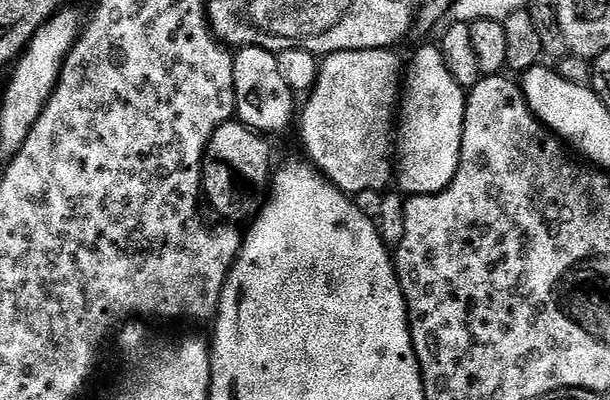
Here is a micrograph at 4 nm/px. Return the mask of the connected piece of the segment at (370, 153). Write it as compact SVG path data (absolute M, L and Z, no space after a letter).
M363 49L362 51L340 51L334 55L324 56L320 60L317 72L317 84L312 91L308 92L305 108L300 108L299 123L301 119L301 143L305 146L308 162L312 163L330 183L334 183L340 191L350 197L356 197L364 190L384 192L388 183L392 184L395 179L395 116L398 114L398 103L403 90L403 62L397 56L398 52L393 49Z

